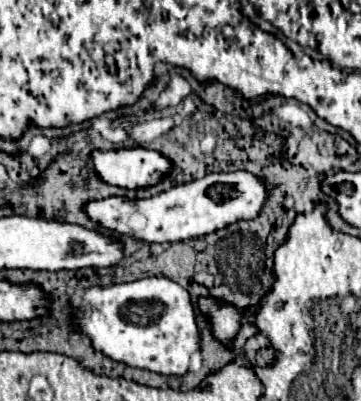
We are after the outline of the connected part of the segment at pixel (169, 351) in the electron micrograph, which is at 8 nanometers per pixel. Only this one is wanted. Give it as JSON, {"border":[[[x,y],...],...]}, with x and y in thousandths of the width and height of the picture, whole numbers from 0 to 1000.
{"border":[[[427,688],[305,718],[244,718],[216,748],[216,808],[283,883],[371,918],[454,938],[510,938],[526,888],[554,878],[554,823],[515,718],[471,693]]]}

